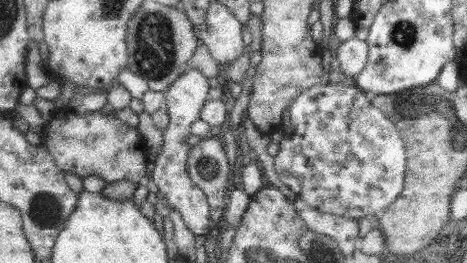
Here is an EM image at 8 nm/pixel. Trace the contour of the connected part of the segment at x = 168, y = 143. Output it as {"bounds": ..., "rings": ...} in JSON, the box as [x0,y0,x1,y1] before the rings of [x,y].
{"bounds":[150,68,216,236],"rings":[[[189,68],[178,79],[173,81],[165,93],[165,106],[168,109],[169,123],[164,129],[163,148],[152,163],[150,179],[155,182],[159,189],[160,197],[177,210],[191,233],[197,235],[210,236],[216,233],[215,225],[208,217],[210,207],[207,196],[201,191],[189,177],[186,170],[186,161],[191,148],[187,144],[187,139],[191,137],[191,124],[200,118],[200,111],[207,101],[209,93],[209,79],[197,71]]]}

